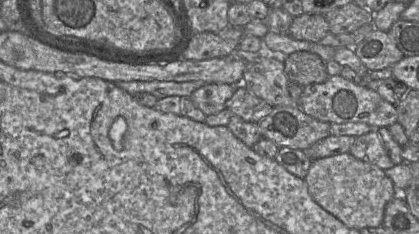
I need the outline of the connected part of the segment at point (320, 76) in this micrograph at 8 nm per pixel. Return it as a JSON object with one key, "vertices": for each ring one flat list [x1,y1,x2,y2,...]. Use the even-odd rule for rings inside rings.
{"vertices":[[296,51,284,57,284,71,290,82,302,87,323,83,329,78,326,63,310,51]]}

